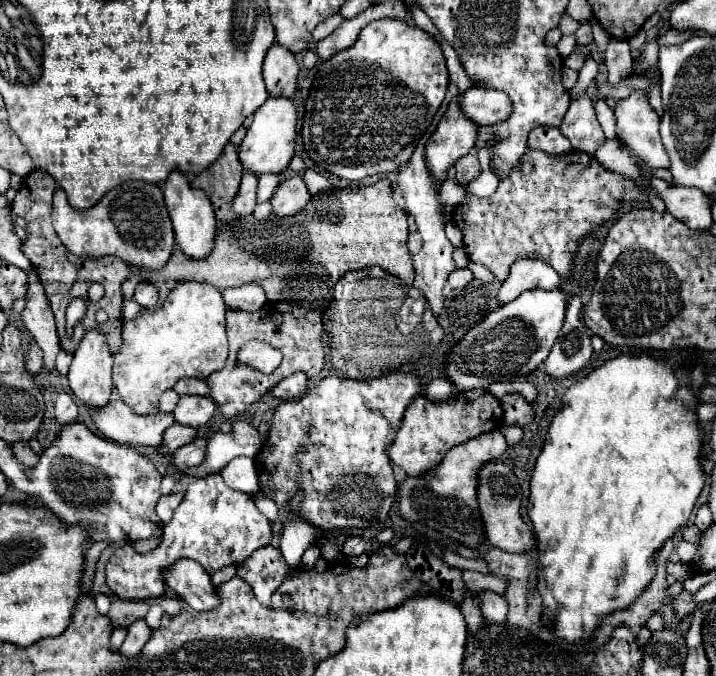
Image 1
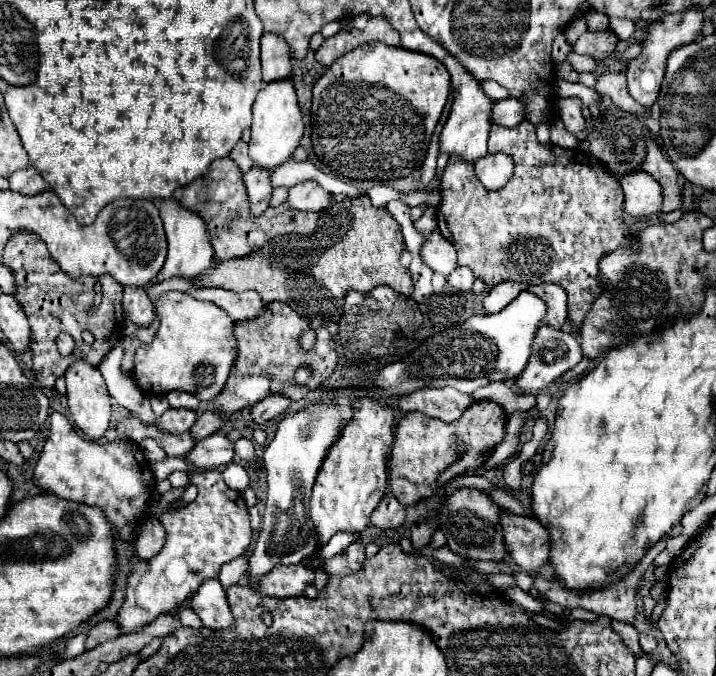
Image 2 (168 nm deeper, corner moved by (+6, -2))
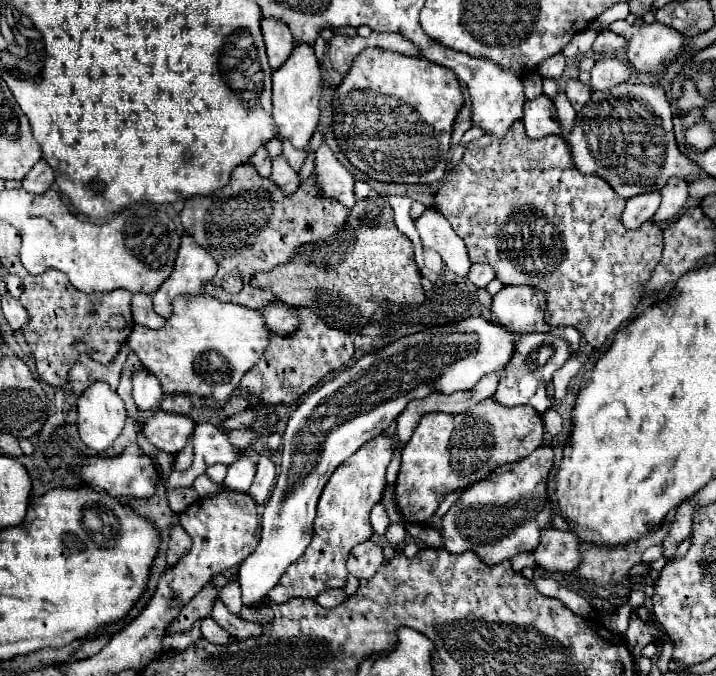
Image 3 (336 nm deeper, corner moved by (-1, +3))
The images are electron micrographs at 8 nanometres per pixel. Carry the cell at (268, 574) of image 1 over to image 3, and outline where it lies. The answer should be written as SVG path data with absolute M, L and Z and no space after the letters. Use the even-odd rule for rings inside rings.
M378 435L372 441L364 443L348 461L344 461L336 469L336 473L326 483L322 497L318 501L318 511L316 511L316 519L314 519L314 537L312 537L306 553L294 565L290 565L290 569L286 569L284 577L280 577L278 585L268 593L270 603L278 605L278 603L286 603L288 599L294 599L294 597L316 599L326 589L336 589L336 587L346 585L346 577L348 577L346 559L348 559L350 551L358 543L368 541L374 535L372 525L370 525L370 509L382 499L384 485L386 485L386 467L392 461L392 455L394 455L394 439L388 435Z

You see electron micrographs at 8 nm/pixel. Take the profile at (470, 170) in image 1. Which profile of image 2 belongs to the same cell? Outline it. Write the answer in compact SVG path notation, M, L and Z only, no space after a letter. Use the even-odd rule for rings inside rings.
M527 120L513 128L493 124L489 134L489 152L509 152L513 156L515 172L511 180L501 190L487 190L475 176L473 162L451 156L441 180L443 200L437 206L439 232L455 246L459 266L471 268L473 274L481 278L487 286L495 286L503 280L515 280L523 284L553 282L565 288L569 296L569 320L575 328L579 328L593 300L601 294L597 268L599 258L619 246L633 248L635 244L621 216L623 190L617 178L605 168L605 164L579 148L565 150L553 144L539 144L535 136L535 126Z

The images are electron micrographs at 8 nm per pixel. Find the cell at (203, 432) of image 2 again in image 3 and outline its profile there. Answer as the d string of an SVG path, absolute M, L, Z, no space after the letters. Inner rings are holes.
M234 395L224 407L222 407L222 413L224 415L236 415L236 413L240 413L240 411L244 411L246 407L250 407L252 405L252 399L248 399L248 397L244 397L244 395Z

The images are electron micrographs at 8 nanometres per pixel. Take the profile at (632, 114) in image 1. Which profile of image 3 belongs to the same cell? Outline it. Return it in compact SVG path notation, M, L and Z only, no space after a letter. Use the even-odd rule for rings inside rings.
M670 179L668 185L660 191L660 195L662 195L662 203L656 215L652 217L656 223L668 221L684 209L684 203L688 199L688 185L682 179Z

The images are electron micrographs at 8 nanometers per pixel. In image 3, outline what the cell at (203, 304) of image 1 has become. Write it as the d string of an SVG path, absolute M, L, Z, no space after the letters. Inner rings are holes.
M196 295L176 297L172 317L160 331L134 325L128 345L140 363L160 379L166 393L194 393L220 401L228 399L248 369L260 361L268 339L270 329L256 309Z

